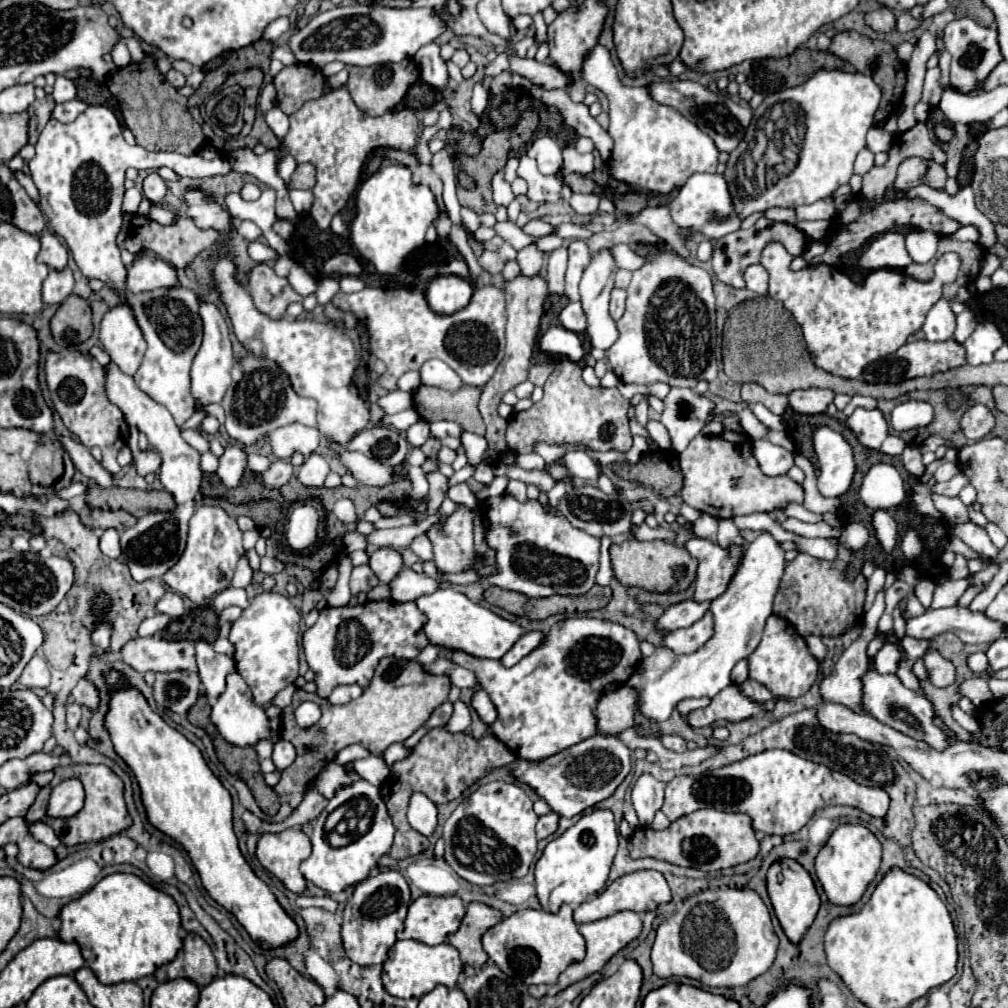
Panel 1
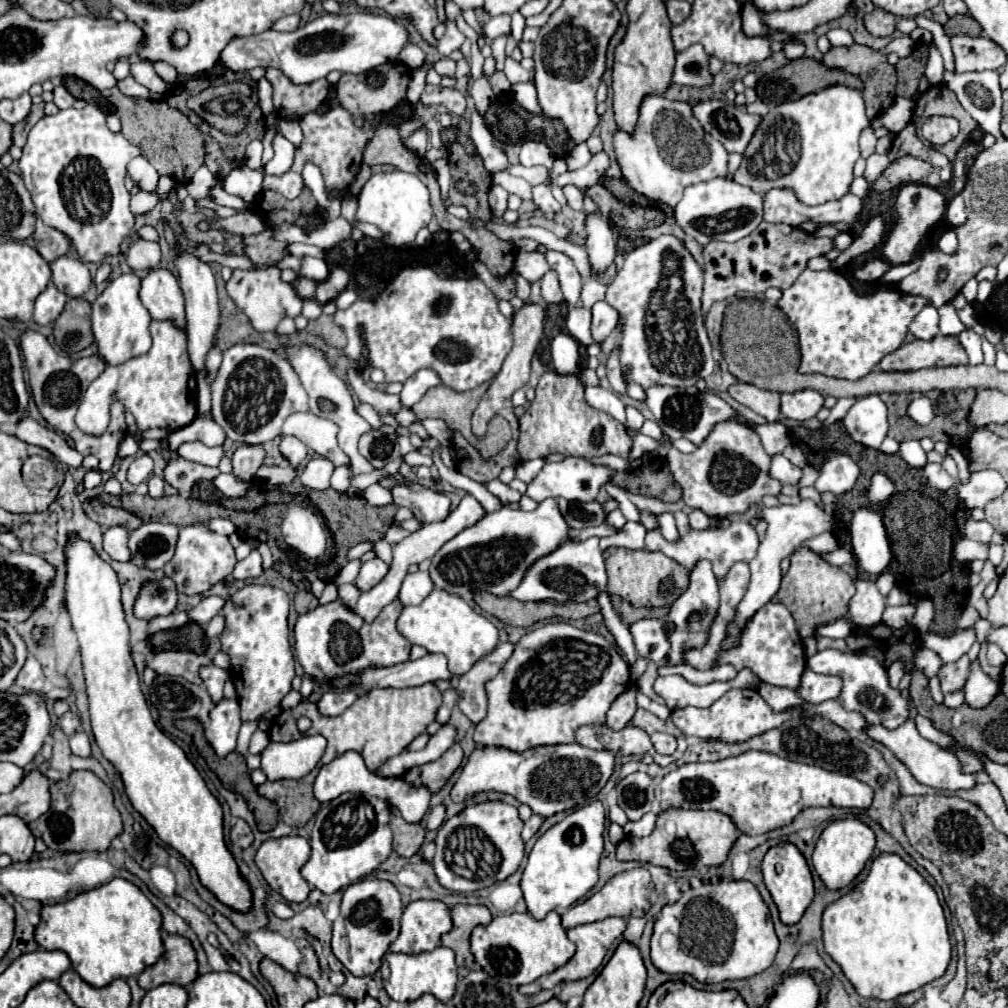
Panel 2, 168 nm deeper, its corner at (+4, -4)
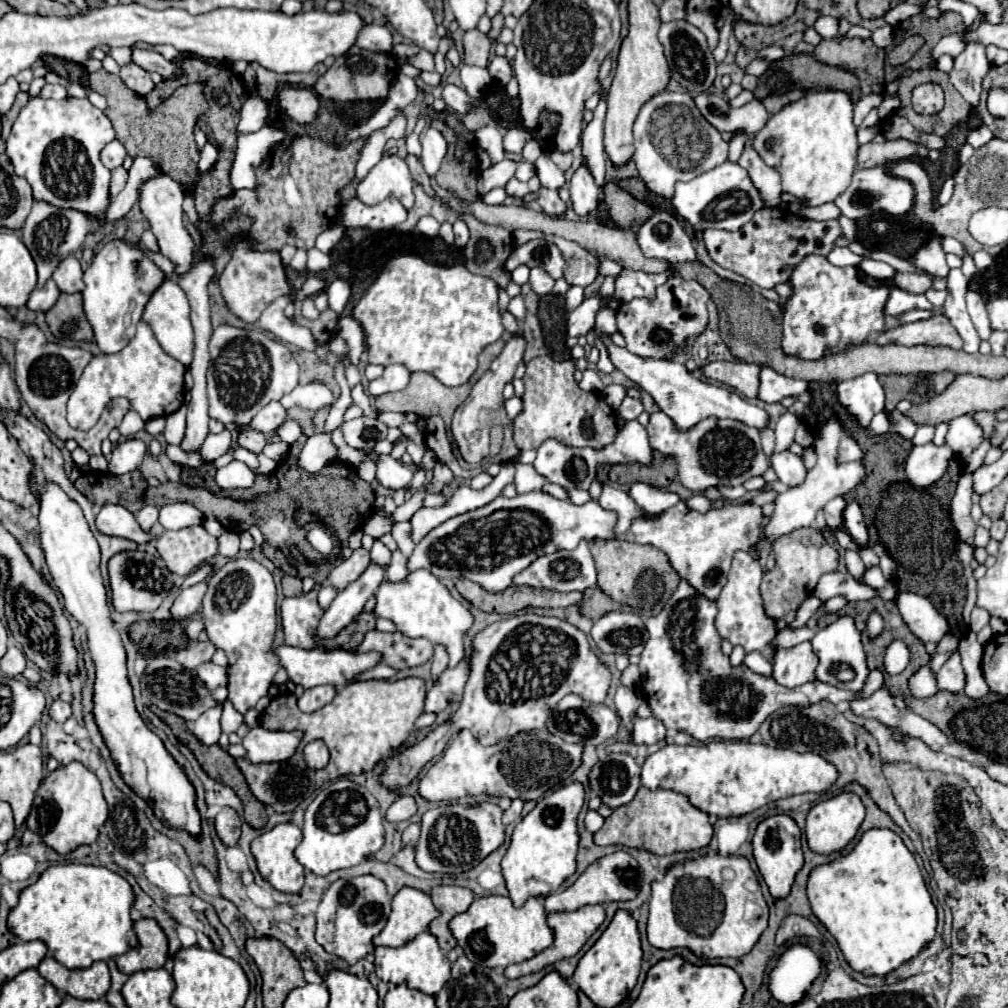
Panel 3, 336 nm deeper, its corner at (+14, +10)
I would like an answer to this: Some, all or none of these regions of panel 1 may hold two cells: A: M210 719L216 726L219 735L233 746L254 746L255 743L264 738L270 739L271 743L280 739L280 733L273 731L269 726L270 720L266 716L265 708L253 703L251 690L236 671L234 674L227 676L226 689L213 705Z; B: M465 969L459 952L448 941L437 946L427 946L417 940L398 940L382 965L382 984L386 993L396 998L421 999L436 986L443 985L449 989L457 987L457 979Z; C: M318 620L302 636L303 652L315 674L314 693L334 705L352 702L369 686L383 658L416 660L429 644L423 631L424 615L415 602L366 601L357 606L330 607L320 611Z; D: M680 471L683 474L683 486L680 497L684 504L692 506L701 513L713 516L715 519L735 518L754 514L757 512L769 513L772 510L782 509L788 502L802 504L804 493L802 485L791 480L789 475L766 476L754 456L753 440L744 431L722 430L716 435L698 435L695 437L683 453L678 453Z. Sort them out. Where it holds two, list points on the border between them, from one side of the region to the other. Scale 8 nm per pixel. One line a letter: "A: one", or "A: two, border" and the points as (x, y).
A: one
B: one
C: two, border (363, 688), (356, 683), (339, 685), (327, 698)
D: one

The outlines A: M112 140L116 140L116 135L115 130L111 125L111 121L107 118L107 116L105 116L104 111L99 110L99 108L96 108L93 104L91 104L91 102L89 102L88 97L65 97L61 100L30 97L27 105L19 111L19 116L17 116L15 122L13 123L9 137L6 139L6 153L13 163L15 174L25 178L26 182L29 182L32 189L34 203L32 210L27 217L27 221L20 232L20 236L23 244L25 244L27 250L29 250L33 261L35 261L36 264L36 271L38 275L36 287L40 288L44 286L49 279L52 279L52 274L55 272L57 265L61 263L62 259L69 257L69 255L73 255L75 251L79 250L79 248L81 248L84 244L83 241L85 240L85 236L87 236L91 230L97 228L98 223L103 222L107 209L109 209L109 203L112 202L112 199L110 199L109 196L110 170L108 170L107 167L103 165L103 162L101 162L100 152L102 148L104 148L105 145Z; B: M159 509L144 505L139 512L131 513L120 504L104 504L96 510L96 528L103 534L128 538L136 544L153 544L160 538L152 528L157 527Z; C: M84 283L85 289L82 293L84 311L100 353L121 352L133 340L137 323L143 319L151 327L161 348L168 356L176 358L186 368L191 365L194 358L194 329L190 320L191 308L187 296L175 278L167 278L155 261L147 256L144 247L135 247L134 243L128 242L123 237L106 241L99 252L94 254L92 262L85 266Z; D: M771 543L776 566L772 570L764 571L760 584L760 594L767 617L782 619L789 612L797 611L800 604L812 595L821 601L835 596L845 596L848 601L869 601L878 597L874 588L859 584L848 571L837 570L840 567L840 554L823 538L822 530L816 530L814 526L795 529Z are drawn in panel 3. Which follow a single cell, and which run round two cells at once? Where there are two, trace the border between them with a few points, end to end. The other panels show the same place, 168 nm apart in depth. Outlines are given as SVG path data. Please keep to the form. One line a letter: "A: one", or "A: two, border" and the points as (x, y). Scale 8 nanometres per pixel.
A: two, border (34, 201), (48, 201), (61, 208), (78, 209), (88, 213), (98, 222)
B: two, border (134, 513), (133, 515), (140, 526), (143, 529), (151, 530)
C: two, border (167, 278), (148, 299), (142, 311), (142, 318)
D: two, border (836, 570), (823, 573), (816, 581), (811, 592), (812, 594)

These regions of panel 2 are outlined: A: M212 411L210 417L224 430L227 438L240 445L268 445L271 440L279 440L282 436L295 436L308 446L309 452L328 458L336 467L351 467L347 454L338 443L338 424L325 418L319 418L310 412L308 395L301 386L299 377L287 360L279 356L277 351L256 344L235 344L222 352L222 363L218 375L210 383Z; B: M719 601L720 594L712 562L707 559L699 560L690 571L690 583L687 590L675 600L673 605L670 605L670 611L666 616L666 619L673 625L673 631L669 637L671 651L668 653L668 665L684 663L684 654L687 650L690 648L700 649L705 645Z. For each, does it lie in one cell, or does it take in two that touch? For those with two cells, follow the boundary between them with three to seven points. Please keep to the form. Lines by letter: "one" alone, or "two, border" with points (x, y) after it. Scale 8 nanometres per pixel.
A: two, border (309, 411), (291, 413), (282, 424), (282, 435)
B: one

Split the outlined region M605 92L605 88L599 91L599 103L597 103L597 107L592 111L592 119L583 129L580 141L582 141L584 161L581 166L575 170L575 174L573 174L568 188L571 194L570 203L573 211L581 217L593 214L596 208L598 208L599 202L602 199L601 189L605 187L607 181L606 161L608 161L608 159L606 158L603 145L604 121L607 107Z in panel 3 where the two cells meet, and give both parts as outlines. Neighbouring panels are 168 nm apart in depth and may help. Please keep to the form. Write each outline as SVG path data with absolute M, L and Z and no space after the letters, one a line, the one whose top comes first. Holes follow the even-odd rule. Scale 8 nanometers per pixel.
M605 88L599 91L599 103L592 111L592 119L584 127L580 138L584 161L587 167L590 168L591 175L600 189L605 187L607 181L606 161L608 159L606 158L603 145L604 121L607 107L605 92Z
M585 161L575 170L570 182L568 190L573 211L581 217L593 214L602 199L601 189L595 183Z

